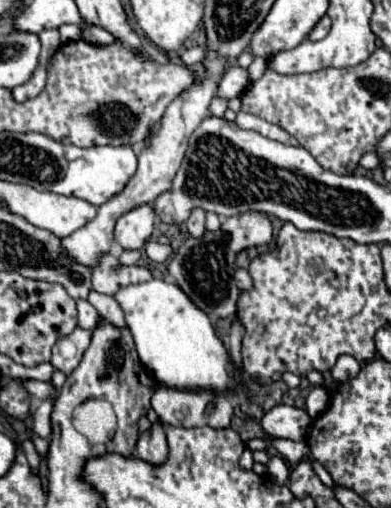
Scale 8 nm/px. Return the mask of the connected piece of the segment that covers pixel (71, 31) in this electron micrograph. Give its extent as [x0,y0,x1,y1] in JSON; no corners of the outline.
[59,24,81,44]

